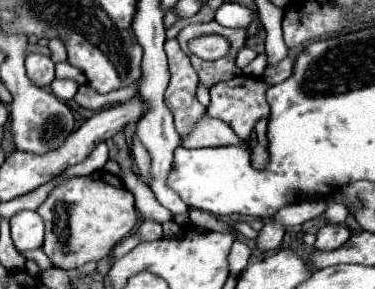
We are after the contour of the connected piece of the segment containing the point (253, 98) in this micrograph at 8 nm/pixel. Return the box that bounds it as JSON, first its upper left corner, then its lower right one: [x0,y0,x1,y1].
[206,75,270,137]

